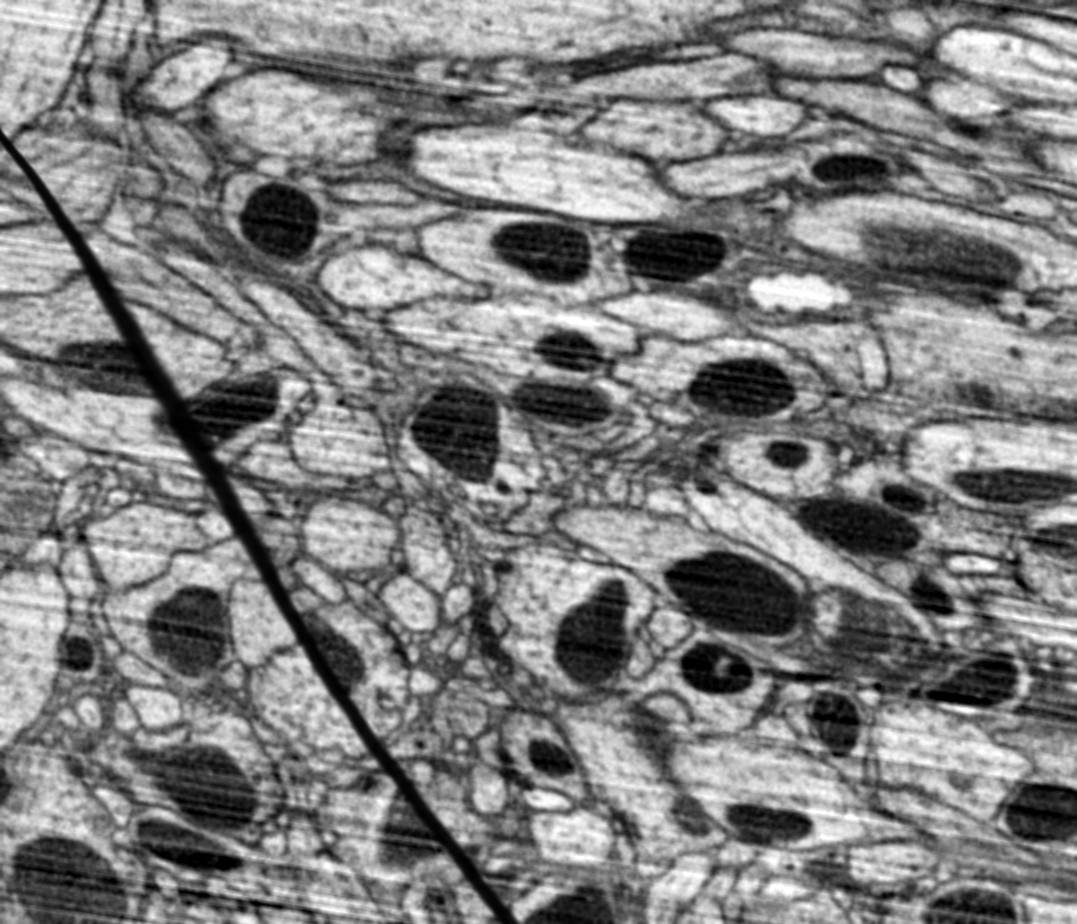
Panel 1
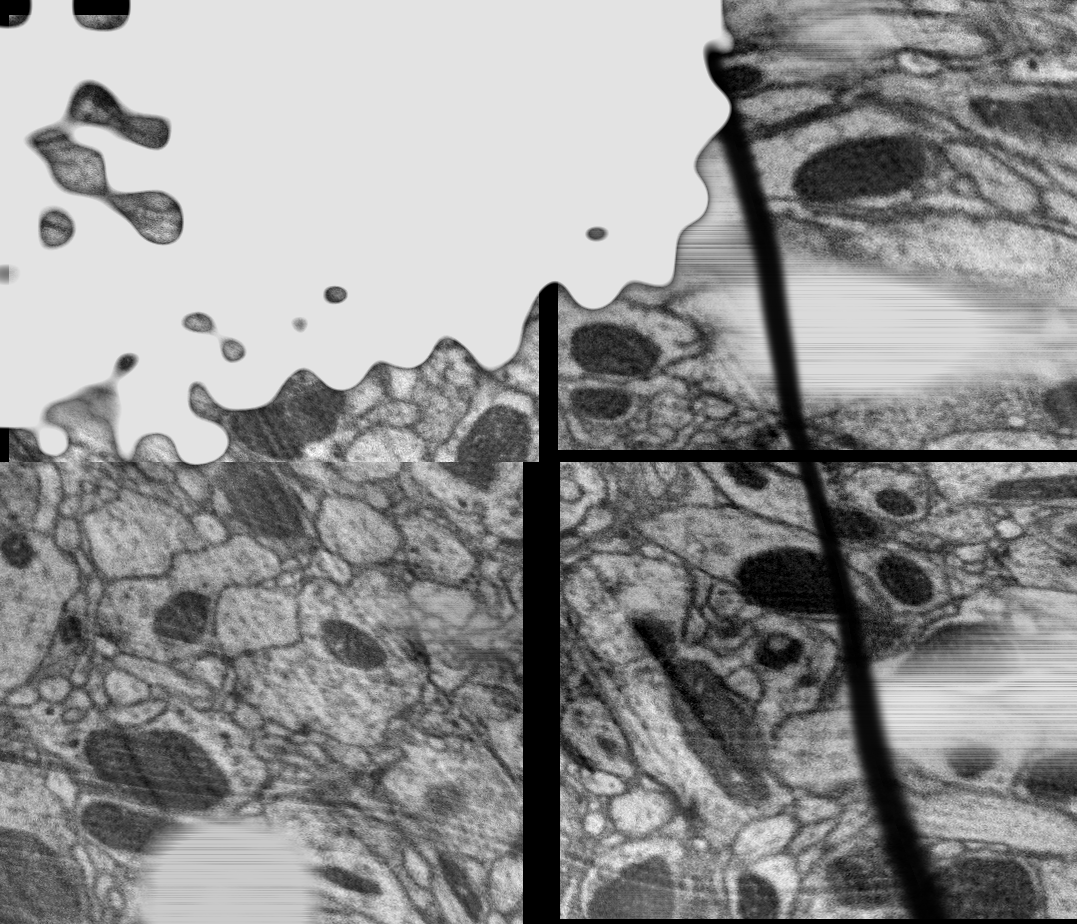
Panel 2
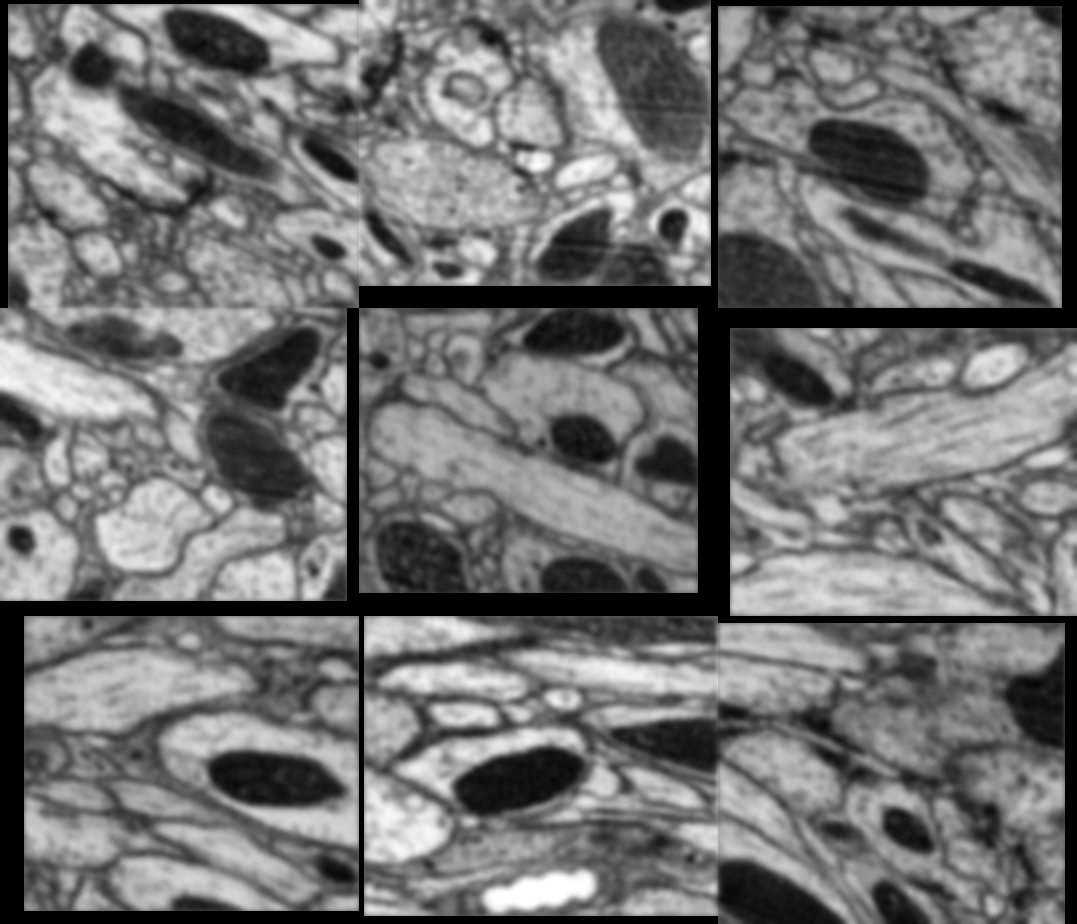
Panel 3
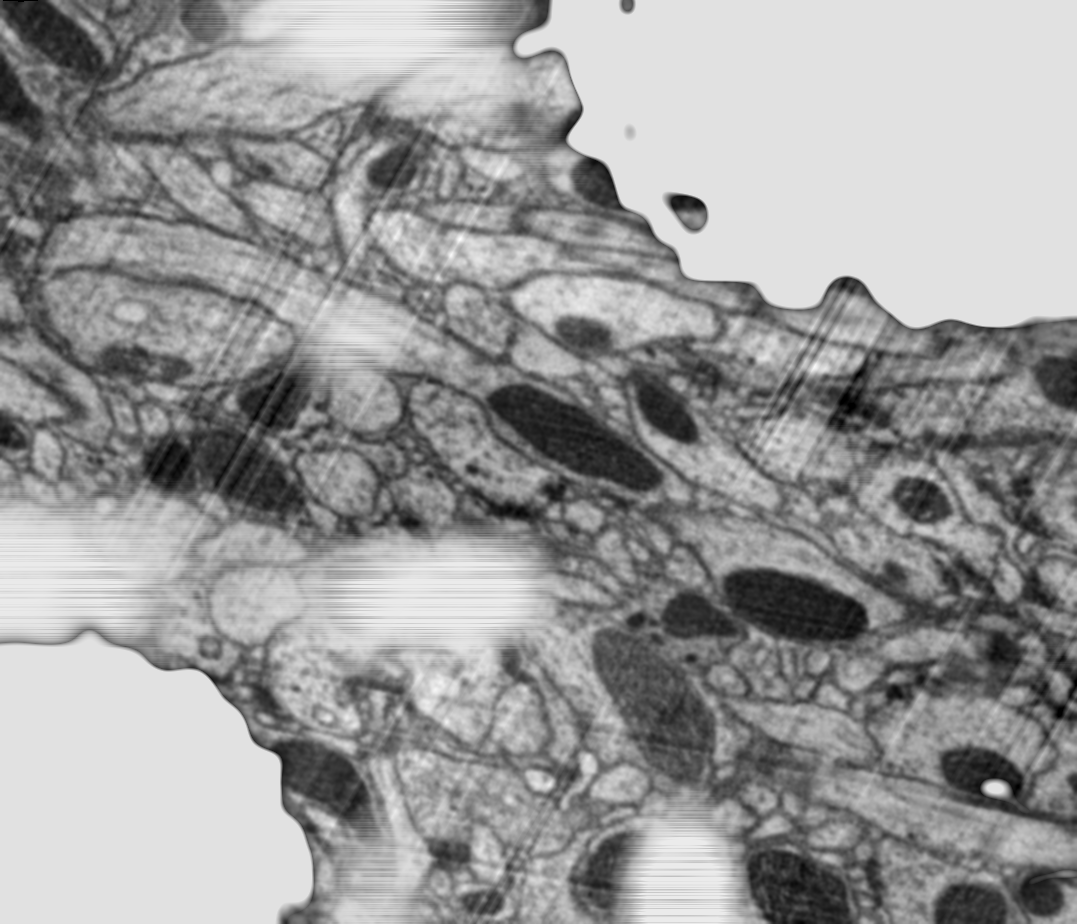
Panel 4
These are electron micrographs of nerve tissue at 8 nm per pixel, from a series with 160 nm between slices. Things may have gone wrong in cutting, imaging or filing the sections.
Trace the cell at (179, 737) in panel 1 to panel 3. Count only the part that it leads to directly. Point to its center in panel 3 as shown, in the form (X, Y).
(861, 91)

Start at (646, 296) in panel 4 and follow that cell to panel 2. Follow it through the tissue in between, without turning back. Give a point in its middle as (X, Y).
(574, 335)

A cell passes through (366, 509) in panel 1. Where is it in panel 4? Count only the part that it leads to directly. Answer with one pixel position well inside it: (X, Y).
(343, 480)

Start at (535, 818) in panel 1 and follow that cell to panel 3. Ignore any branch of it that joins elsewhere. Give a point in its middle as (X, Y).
(582, 170)

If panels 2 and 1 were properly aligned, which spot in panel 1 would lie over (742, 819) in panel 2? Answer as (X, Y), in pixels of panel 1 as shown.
(679, 836)

